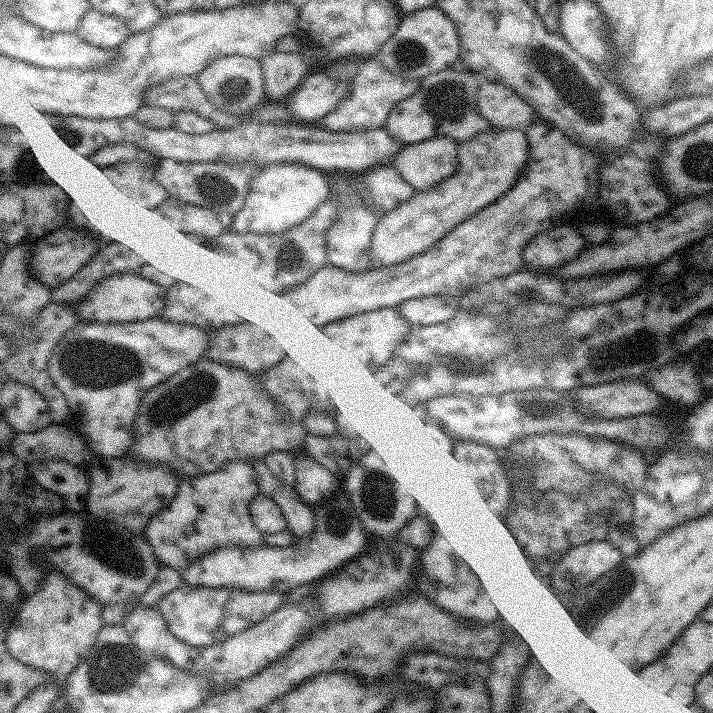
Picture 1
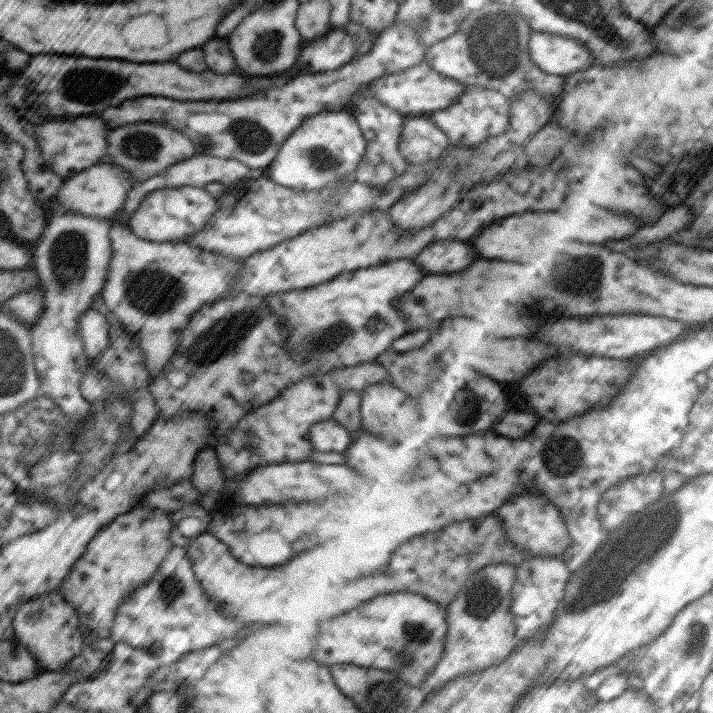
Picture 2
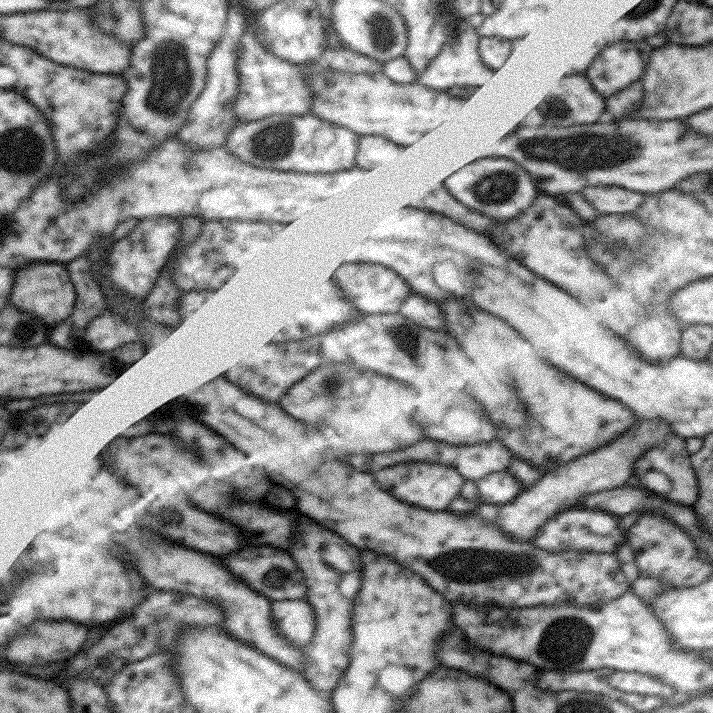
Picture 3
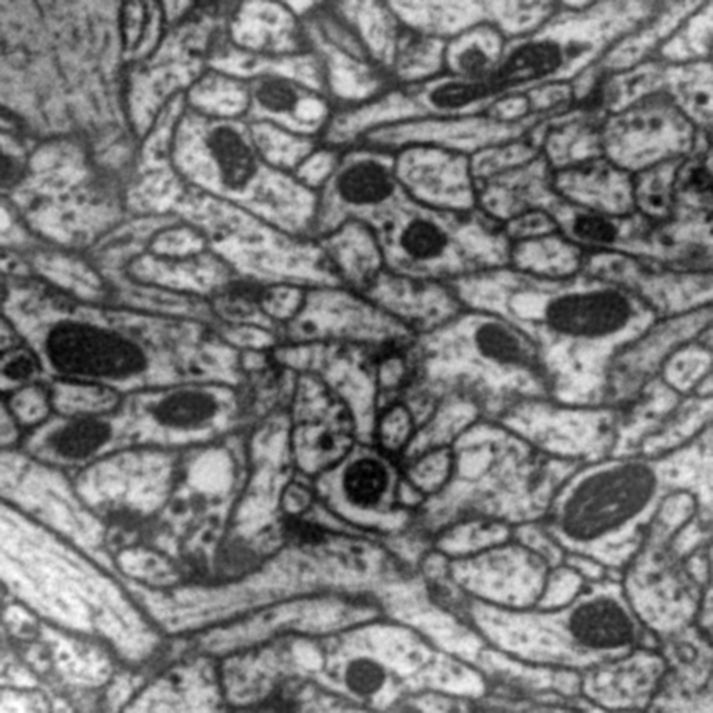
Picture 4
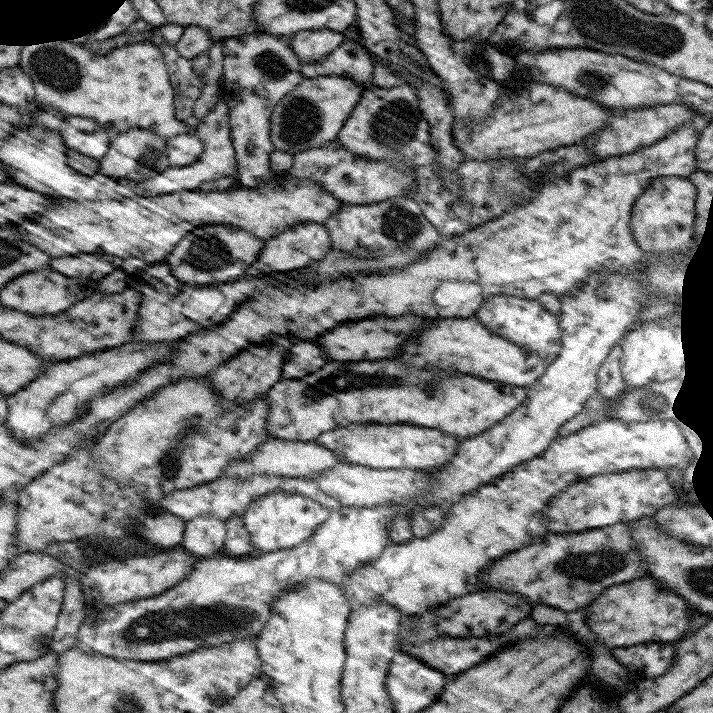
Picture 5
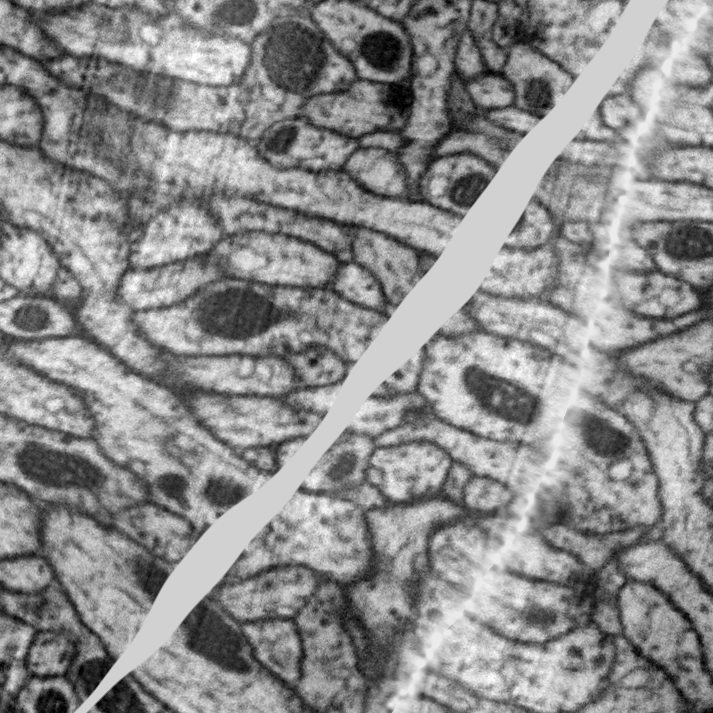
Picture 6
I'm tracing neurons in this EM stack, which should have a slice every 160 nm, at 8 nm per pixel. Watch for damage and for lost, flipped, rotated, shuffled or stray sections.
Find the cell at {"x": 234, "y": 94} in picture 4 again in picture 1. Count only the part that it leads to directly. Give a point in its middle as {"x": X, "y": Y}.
{"x": 501, "y": 105}

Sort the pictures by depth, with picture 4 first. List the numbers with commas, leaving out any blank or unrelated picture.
4, 1, 2, 6, 5, 3

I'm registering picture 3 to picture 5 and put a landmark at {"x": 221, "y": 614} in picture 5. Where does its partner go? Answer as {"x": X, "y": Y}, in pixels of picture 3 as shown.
{"x": 474, "y": 560}

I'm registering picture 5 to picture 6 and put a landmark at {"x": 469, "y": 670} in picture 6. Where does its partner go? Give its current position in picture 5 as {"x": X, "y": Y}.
{"x": 207, "y": 690}

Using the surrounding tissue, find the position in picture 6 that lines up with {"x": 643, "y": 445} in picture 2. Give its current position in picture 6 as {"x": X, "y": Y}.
{"x": 133, "y": 467}

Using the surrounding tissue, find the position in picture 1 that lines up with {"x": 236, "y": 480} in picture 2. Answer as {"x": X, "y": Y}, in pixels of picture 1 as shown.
{"x": 172, "y": 556}

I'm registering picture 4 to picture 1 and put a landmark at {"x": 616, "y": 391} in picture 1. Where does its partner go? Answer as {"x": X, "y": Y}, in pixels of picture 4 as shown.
{"x": 111, "y": 397}

